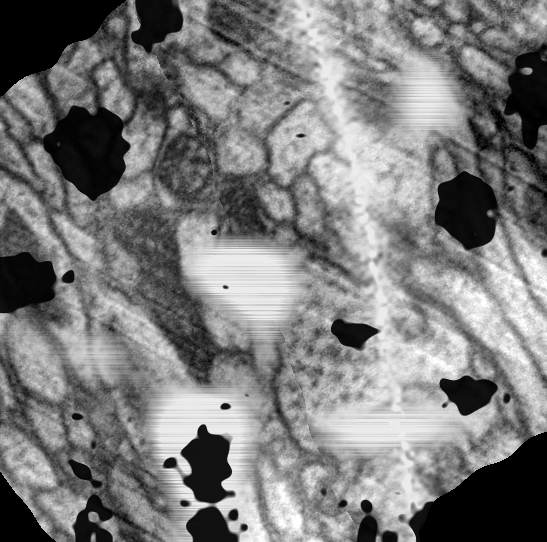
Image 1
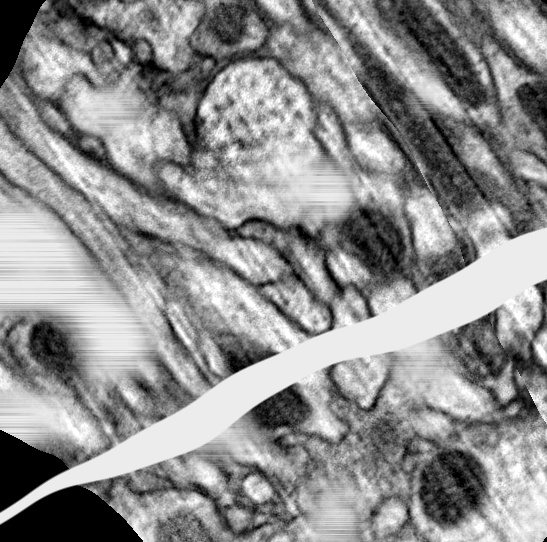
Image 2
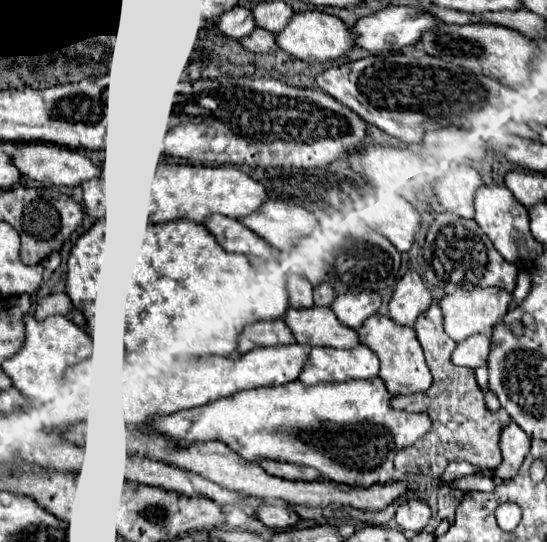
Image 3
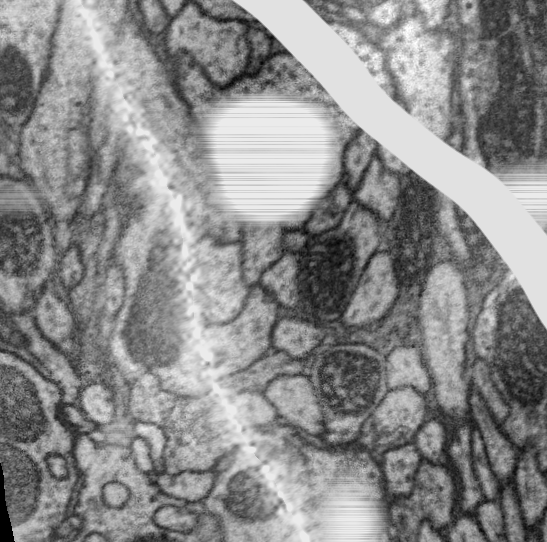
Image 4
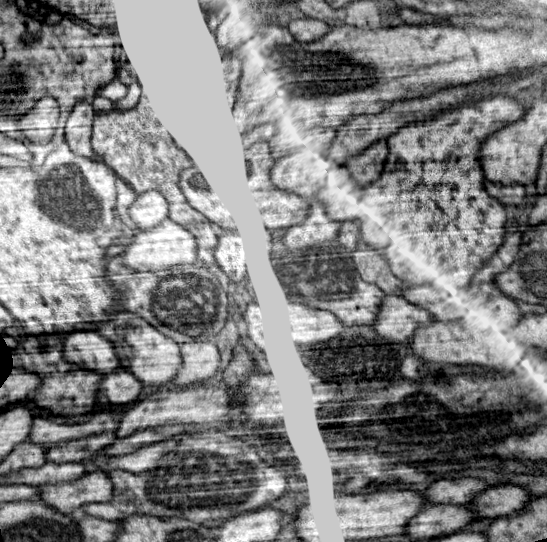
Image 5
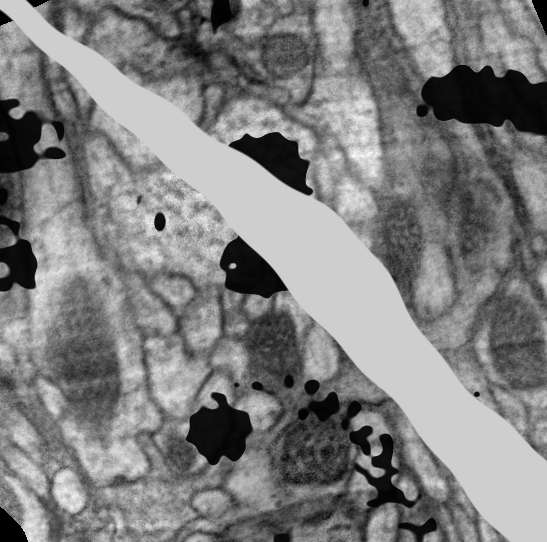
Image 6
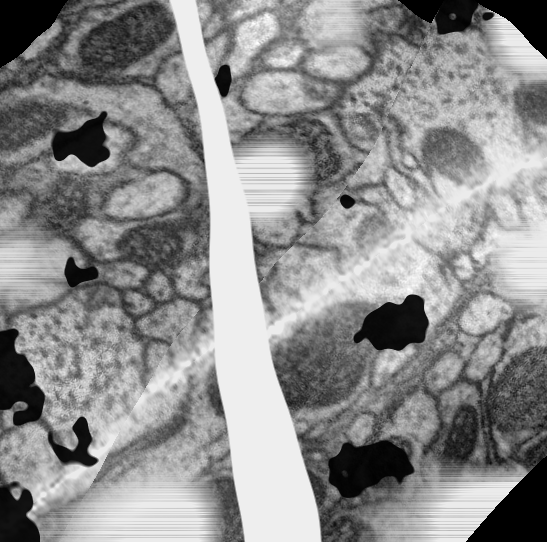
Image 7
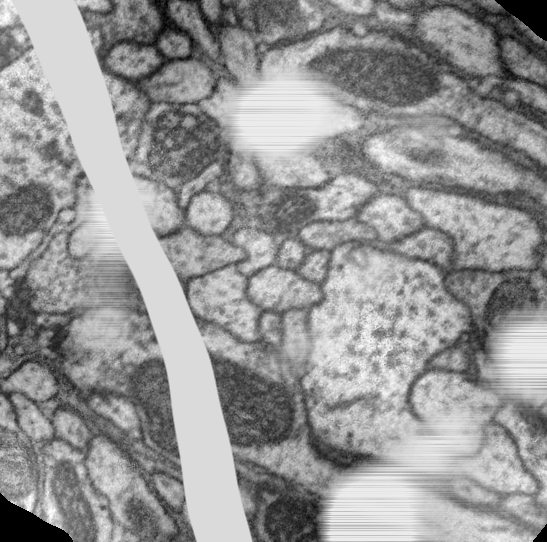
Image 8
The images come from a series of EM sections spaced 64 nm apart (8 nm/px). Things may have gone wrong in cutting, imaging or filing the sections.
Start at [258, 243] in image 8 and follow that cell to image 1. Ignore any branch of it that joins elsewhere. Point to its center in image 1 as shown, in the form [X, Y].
[277, 200]

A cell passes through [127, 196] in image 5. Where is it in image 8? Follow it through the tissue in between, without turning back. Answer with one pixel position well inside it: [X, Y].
[176, 142]

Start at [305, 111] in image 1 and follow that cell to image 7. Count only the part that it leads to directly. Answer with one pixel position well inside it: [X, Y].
[360, 232]

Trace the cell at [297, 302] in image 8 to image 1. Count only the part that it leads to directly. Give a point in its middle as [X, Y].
[310, 220]

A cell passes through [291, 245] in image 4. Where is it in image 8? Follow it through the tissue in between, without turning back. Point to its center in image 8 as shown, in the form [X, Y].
[291, 252]

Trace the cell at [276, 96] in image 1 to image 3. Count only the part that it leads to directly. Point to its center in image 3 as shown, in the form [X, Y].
[463, 427]

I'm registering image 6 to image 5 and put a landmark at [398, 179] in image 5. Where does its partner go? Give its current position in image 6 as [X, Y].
[187, 259]

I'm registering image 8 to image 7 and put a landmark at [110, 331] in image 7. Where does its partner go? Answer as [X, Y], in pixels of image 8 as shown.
[342, 289]

